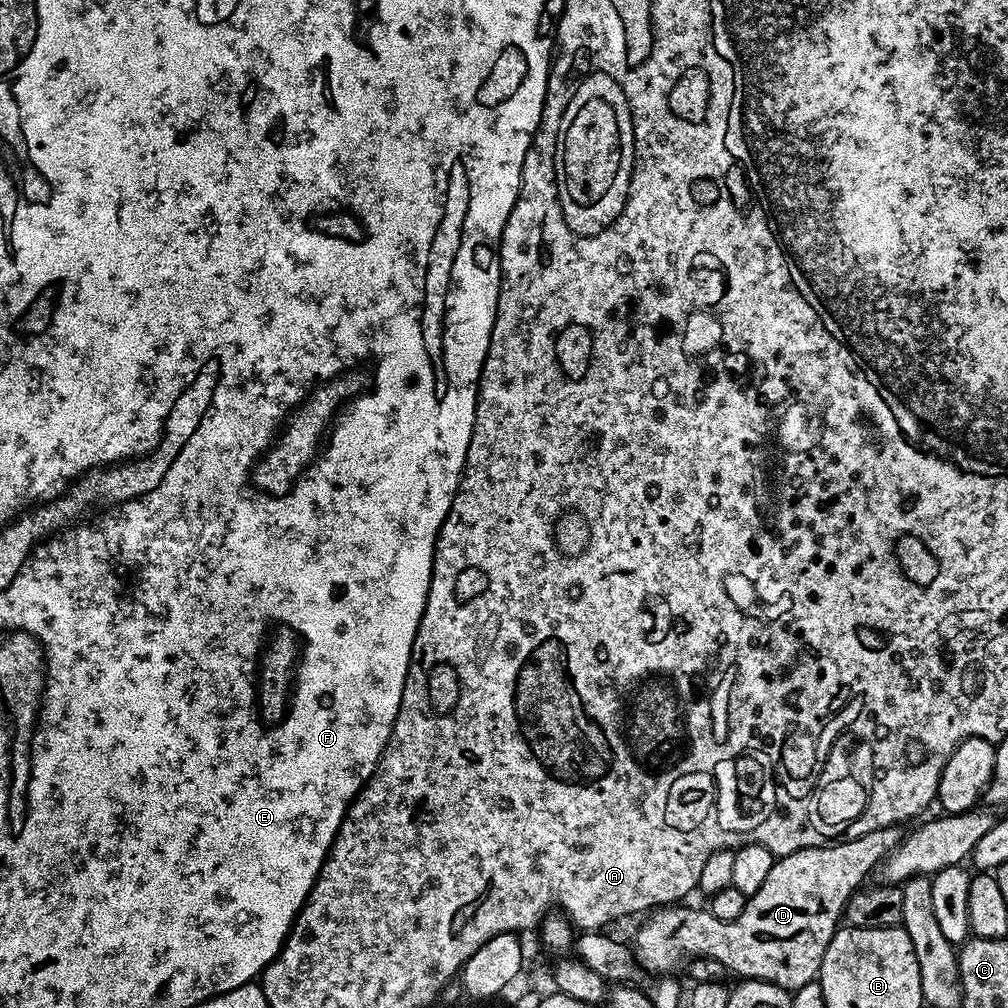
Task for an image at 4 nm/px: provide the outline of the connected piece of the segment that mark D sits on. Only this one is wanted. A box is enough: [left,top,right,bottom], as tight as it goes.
[634,826,902,990]

